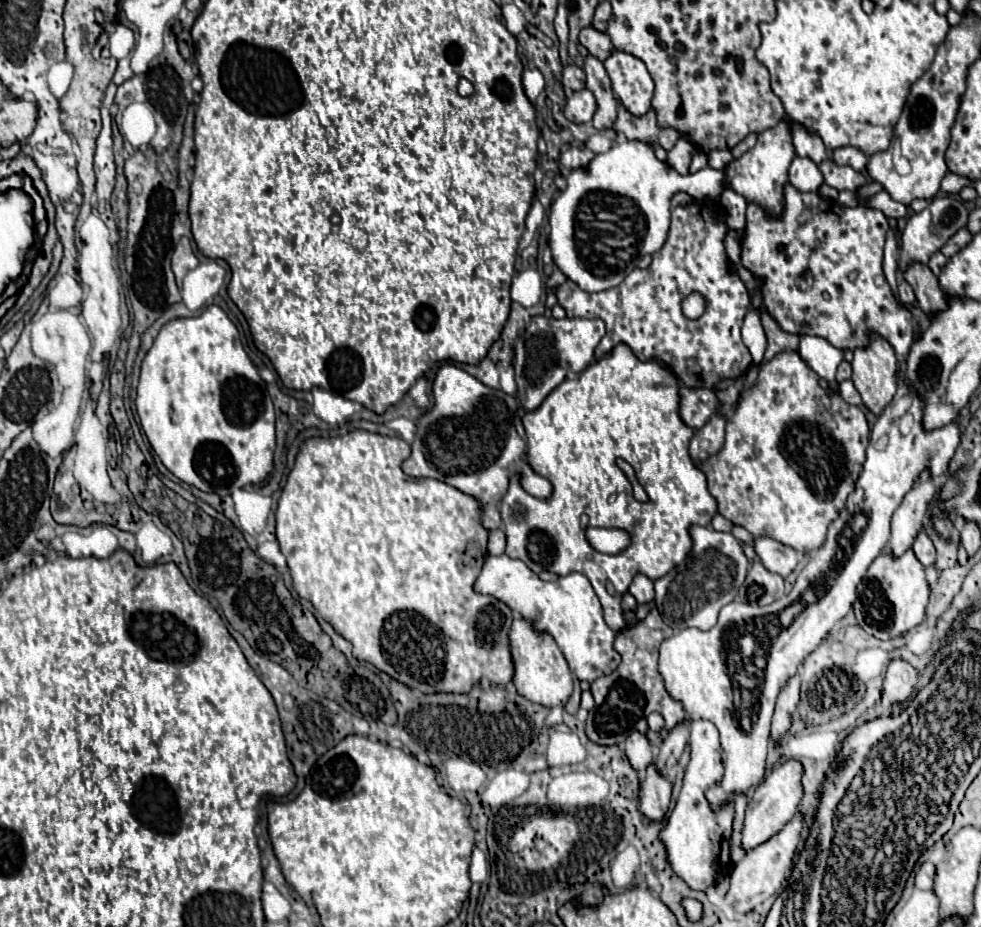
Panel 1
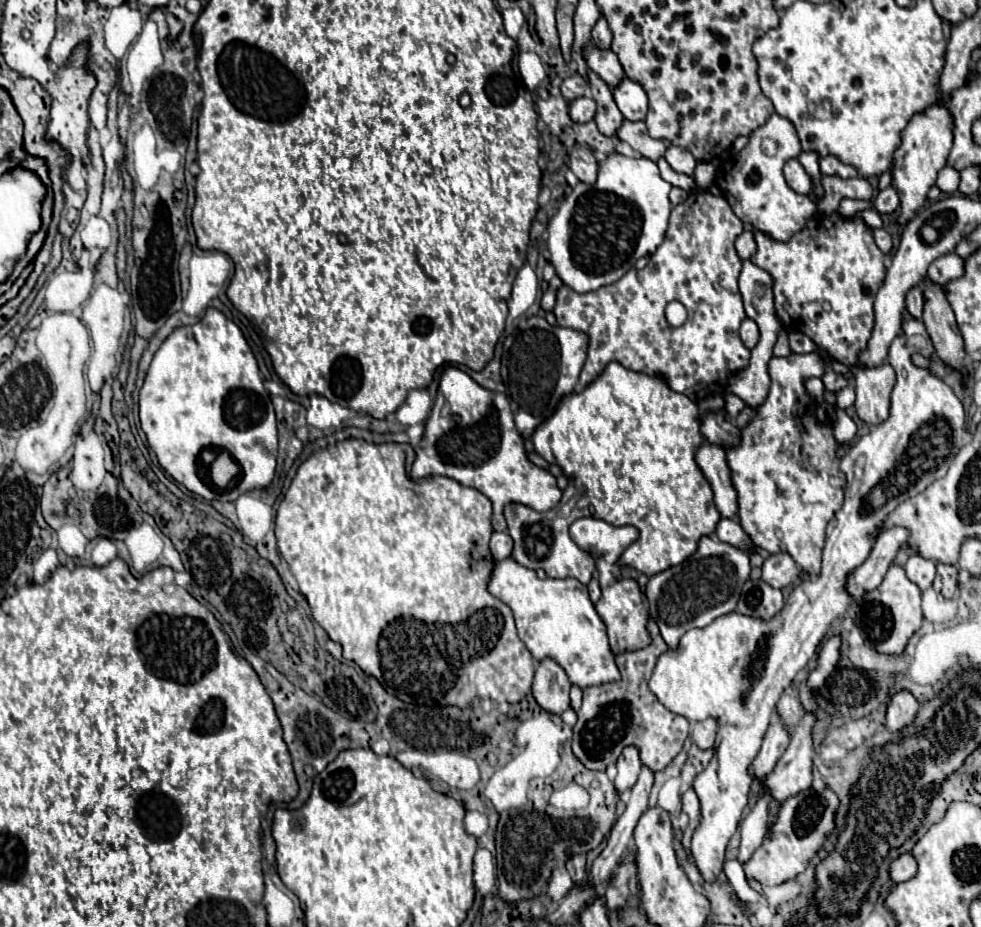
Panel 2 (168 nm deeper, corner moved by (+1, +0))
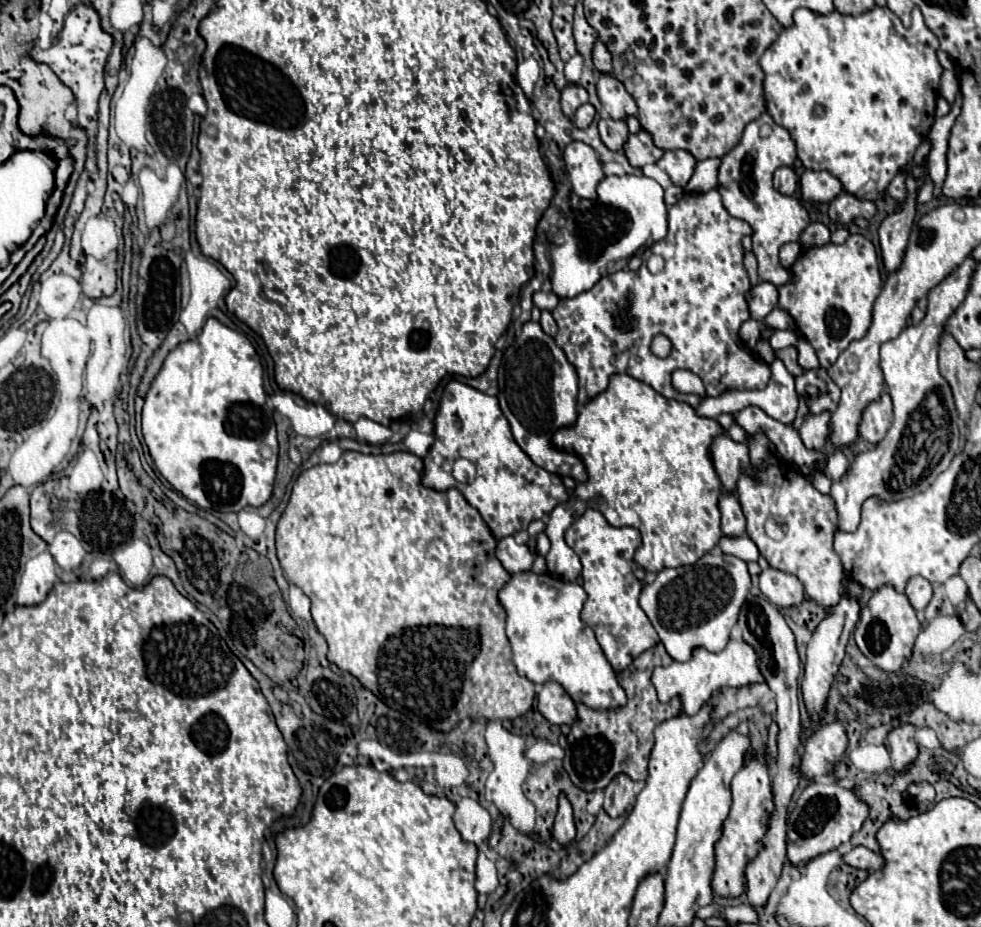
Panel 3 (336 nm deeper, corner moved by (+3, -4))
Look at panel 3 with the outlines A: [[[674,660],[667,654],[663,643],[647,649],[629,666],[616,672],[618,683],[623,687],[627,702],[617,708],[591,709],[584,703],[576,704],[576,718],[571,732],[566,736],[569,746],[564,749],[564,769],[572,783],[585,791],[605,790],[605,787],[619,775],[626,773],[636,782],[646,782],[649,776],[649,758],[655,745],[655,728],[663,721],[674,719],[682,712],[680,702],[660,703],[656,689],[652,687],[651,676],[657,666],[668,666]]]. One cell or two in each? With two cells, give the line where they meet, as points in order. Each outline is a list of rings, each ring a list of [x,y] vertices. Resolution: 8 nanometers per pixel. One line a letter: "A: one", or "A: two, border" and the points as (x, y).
A: one

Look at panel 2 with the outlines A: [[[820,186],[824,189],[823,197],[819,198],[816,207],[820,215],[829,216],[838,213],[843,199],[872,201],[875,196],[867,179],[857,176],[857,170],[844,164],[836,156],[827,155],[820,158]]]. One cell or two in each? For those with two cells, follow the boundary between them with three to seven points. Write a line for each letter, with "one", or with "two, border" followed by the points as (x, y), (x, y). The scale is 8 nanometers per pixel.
A: two, border (822, 176), (838, 175), (841, 178), (856, 176)

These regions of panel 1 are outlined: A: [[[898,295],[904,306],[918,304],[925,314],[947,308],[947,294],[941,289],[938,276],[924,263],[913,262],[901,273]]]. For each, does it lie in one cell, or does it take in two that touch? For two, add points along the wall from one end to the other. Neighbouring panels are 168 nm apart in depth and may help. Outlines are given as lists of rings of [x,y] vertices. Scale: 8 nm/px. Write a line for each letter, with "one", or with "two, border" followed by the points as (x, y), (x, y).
A: two, border (900, 277), (911, 286), (917, 303)

